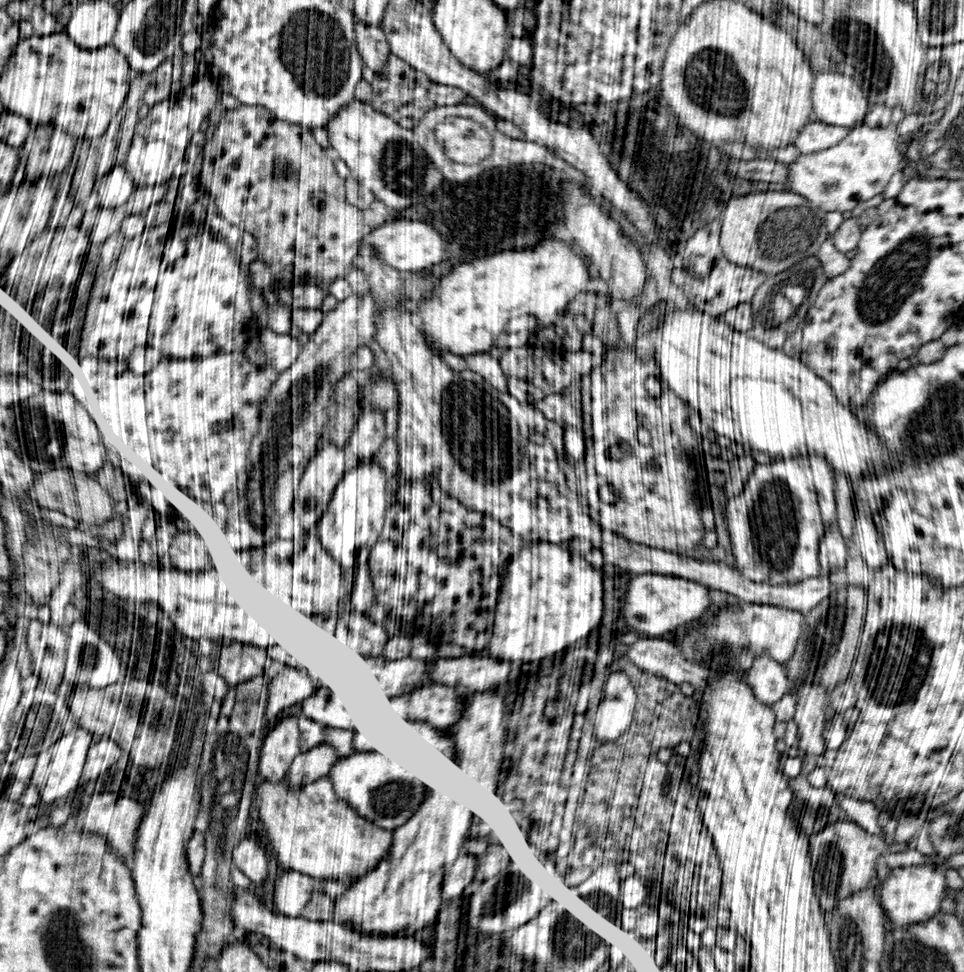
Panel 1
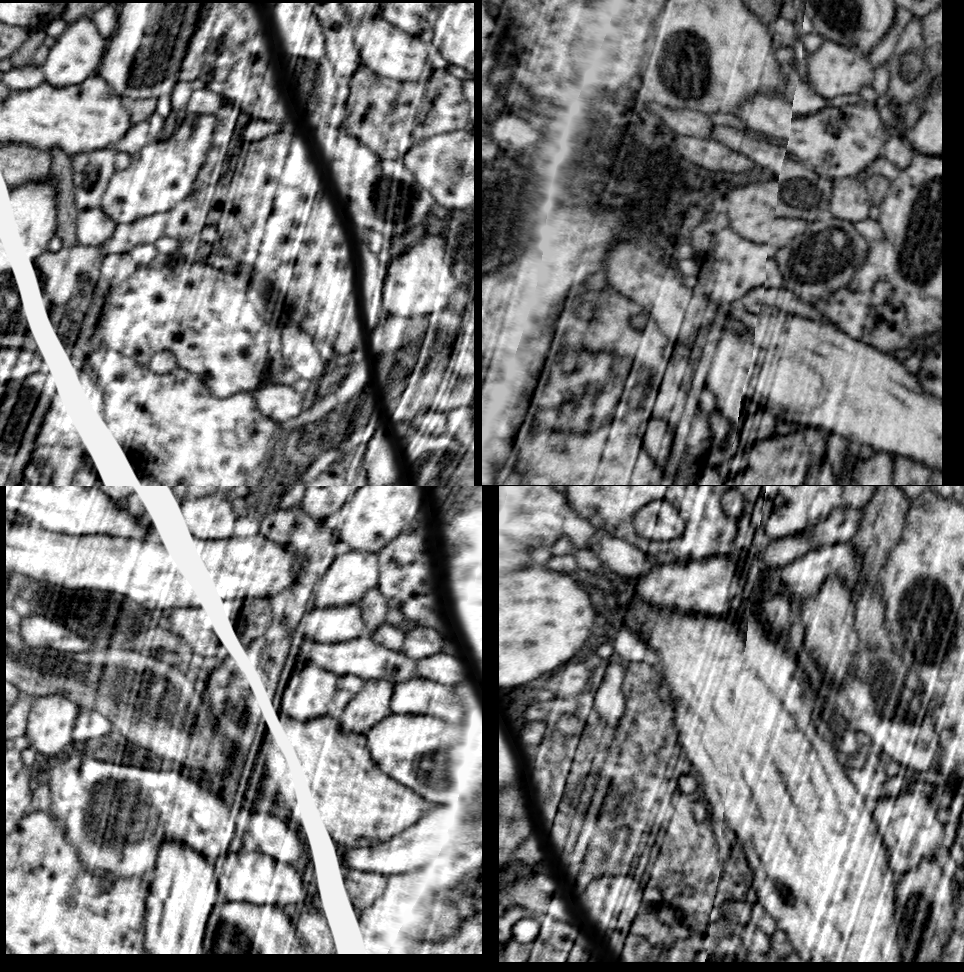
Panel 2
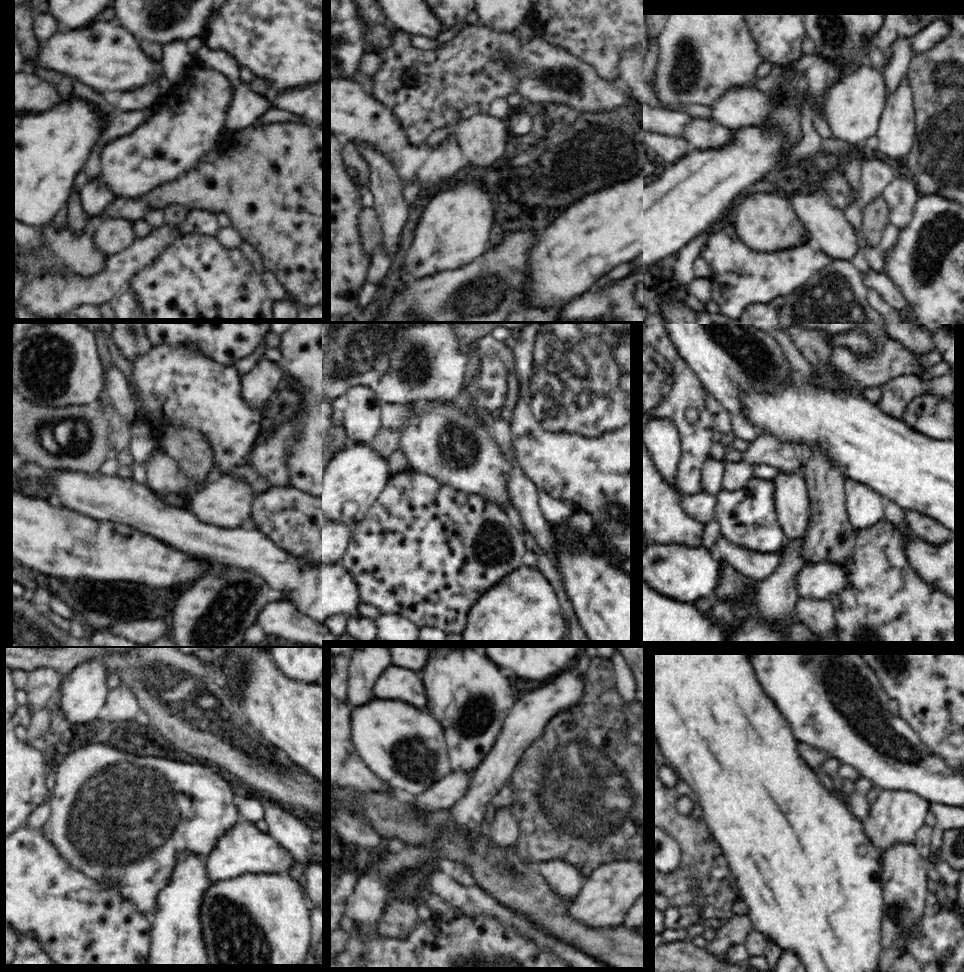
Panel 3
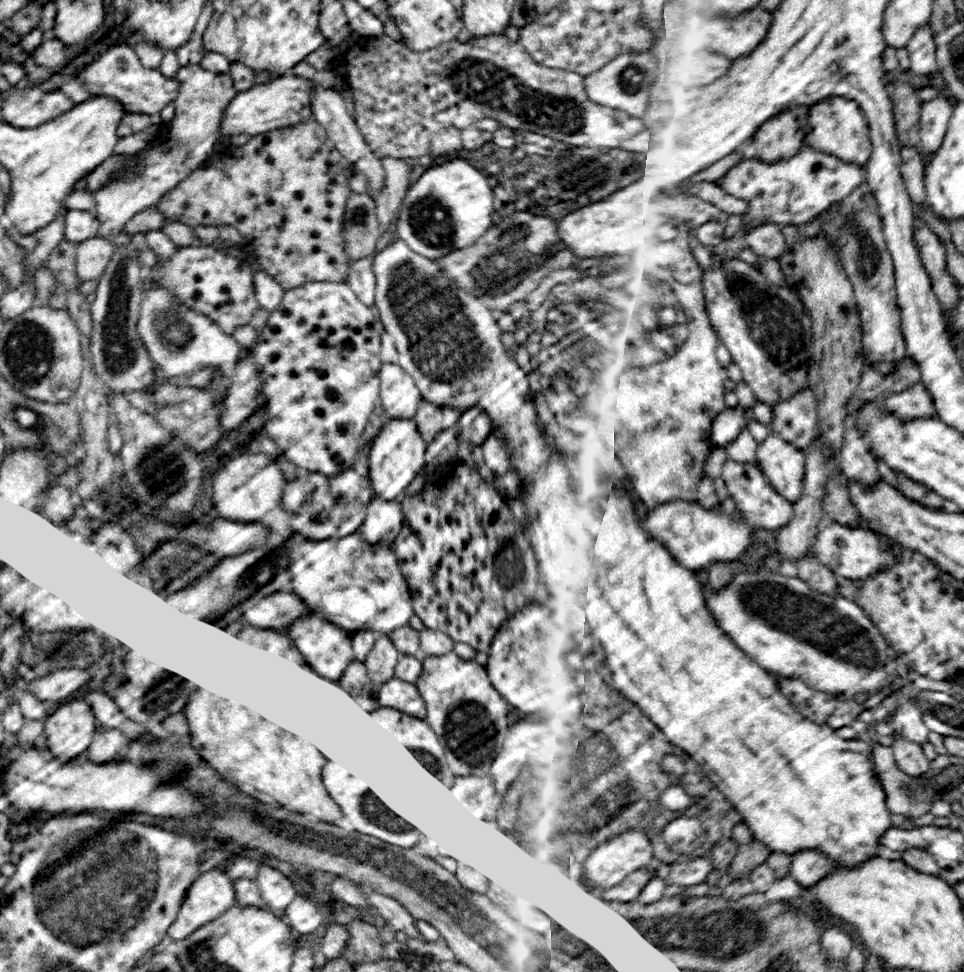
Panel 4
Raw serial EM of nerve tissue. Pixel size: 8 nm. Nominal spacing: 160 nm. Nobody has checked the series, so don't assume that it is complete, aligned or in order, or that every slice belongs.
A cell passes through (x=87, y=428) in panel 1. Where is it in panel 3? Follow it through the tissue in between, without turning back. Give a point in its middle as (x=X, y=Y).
(x=59, y=364)

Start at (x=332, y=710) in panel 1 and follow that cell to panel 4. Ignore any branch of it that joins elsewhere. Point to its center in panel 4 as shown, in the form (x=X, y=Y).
(x=271, y=612)

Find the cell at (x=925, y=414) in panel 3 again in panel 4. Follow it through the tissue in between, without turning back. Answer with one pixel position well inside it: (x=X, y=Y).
(x=917, y=403)

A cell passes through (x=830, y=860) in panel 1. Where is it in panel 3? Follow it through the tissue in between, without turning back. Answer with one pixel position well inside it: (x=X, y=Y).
(x=895, y=817)

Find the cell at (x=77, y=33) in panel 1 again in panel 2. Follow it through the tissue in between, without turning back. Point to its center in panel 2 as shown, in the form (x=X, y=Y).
(x=78, y=53)

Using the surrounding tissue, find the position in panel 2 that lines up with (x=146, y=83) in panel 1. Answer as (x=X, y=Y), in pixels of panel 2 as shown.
(x=132, y=127)

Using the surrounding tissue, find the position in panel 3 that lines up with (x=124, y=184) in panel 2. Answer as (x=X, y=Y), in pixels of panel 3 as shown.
(x=129, y=141)

